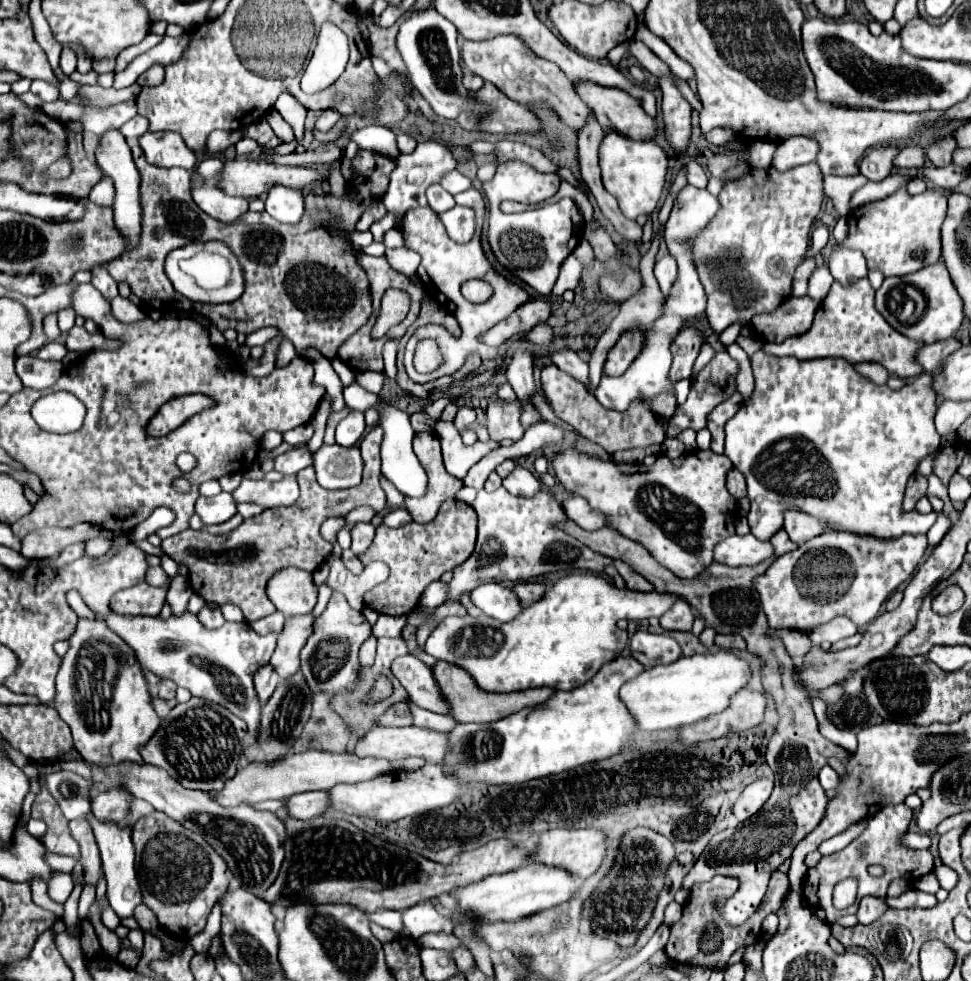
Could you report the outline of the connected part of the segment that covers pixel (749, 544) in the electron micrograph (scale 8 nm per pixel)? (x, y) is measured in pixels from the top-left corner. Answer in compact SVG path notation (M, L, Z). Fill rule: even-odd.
M729 536L715 546L715 562L727 566L753 566L773 556L773 546L755 536Z

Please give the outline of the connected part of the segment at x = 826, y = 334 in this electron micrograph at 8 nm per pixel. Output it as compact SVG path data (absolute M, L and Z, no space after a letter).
M859 280L847 288L833 284L827 298L819 304L815 322L809 332L797 338L787 338L781 344L765 344L763 350L775 356L797 356L803 360L809 358L843 358L851 364L857 362L877 362L899 378L911 378L923 374L923 368L917 364L917 352L923 348L923 342L911 340L891 328L885 318L875 310L875 290L869 280Z

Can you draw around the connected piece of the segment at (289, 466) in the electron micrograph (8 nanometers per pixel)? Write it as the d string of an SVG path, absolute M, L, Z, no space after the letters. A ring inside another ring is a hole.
M305 444L295 446L275 458L275 470L283 472L283 474L297 474L299 470L303 470L311 464L313 464L313 454L309 452L309 448Z

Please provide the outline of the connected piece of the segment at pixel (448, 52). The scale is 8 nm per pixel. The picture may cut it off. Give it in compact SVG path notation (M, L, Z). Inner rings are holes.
M427 8L423 12L413 12L411 18L401 24L401 30L397 34L397 50L405 60L413 86L421 92L421 96L429 102L431 110L437 116L455 120L459 128L467 132L483 132L481 120L491 114L493 108L471 98L471 92L463 86L457 38L457 28L449 20L439 16L435 8Z

